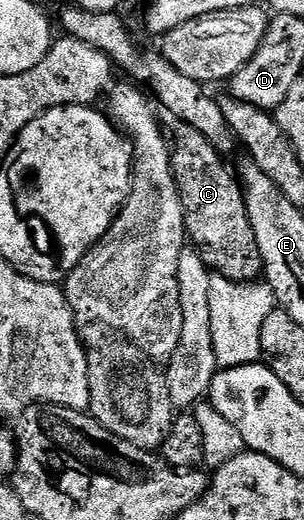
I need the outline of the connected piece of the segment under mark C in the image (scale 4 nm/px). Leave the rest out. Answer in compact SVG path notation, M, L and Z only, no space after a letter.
M162 109L159 117L171 143L173 175L183 200L188 241L214 275L232 282L254 281L262 273L262 260L248 219L241 183L234 171L225 167L226 159L199 128L191 128L191 124L179 120L170 110Z

